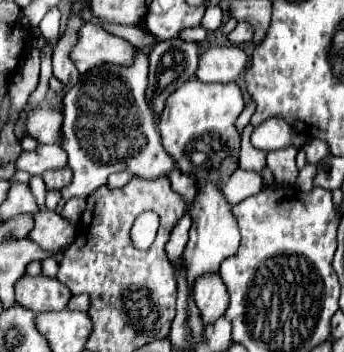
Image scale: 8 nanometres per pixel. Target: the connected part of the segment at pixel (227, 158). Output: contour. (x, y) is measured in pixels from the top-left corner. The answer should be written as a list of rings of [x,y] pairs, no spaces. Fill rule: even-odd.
[[[191,78],[181,88],[177,88],[165,102],[165,110],[159,116],[159,132],[163,138],[165,150],[173,156],[177,168],[183,174],[195,176],[197,180],[209,180],[213,184],[219,184],[227,180],[237,168],[239,168],[239,150],[241,150],[241,130],[237,130],[235,120],[245,108],[245,100],[241,94],[241,88],[235,82],[229,84],[205,84],[197,78]]]

